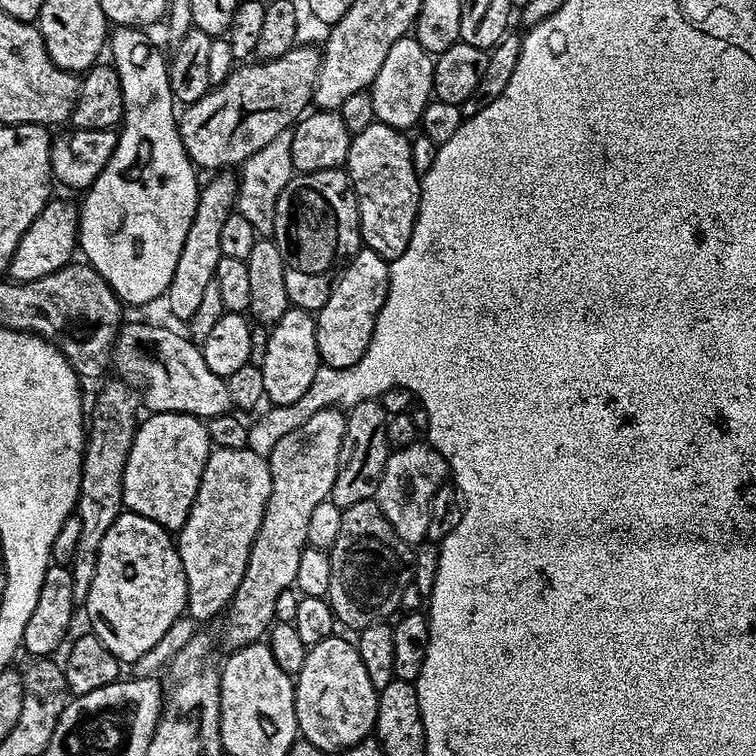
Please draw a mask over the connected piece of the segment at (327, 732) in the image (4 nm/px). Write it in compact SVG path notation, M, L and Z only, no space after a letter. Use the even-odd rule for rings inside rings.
M333 634L322 642L311 645L306 654L306 662L302 662L302 670L294 677L296 690L296 727L299 735L309 740L318 750L325 754L343 753L344 749L358 742L369 739L376 727L376 701L378 689L366 675L366 666L362 666L362 658L358 654L355 643L350 639L343 640L340 634Z

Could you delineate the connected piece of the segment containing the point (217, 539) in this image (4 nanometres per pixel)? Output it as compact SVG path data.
M213 447L208 455L194 506L190 506L190 514L175 541L186 574L186 612L193 620L203 622L216 615L219 617L232 603L238 582L242 582L242 574L246 574L246 562L250 558L258 526L262 526L271 485L272 475L267 459L247 447L242 450Z

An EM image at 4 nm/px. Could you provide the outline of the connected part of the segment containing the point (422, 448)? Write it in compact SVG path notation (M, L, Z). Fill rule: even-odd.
M417 442L389 451L374 499L382 514L386 514L390 526L394 526L398 538L402 538L410 546L415 546L425 539L434 494L446 484L449 476L448 464L442 454L438 454L438 450L434 450L427 442Z

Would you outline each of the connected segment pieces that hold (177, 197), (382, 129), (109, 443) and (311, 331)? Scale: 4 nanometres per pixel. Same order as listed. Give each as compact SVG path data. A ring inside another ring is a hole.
M116 26L106 41L107 51L112 51L110 63L122 82L124 119L118 128L114 154L110 162L98 174L92 187L87 189L80 210L79 251L114 290L121 305L148 304L167 293L170 278L174 278L174 266L178 266L178 254L182 254L182 242L194 222L201 185L196 184L198 169L186 154L180 137L178 105L172 99L168 60L165 53L150 39L143 36L136 26Z
M379 122L355 133L348 151L346 171L358 202L360 239L363 247L374 250L389 262L406 254L410 234L420 209L421 177L414 170L412 140L401 129Z
M112 378L112 381L101 390L96 396L96 405L91 405L90 408L90 423L86 428L86 443L84 446L84 460L80 464L80 497L76 500L76 507L74 509L74 514L82 522L82 530L78 533L78 550L74 550L74 558L70 565L72 569L72 578L74 586L74 598L78 602L82 602L87 598L88 591L90 590L90 582L94 582L94 570L96 569L96 563L98 562L98 550L102 546L102 538L106 538L106 530L110 530L110 526L115 520L120 517L121 512L125 511L124 506L124 471L126 470L126 458L130 454L130 446L132 445L132 439L136 433L138 427L138 415L136 416L136 411L141 411L142 408L142 396L137 389L130 387L129 384L124 383L123 380L119 378Z
M289 306L286 314L271 325L266 346L266 358L262 362L262 386L264 395L273 405L299 405L303 394L310 390L310 382L314 382L320 368L318 354L318 338L316 337L316 317L303 308Z

